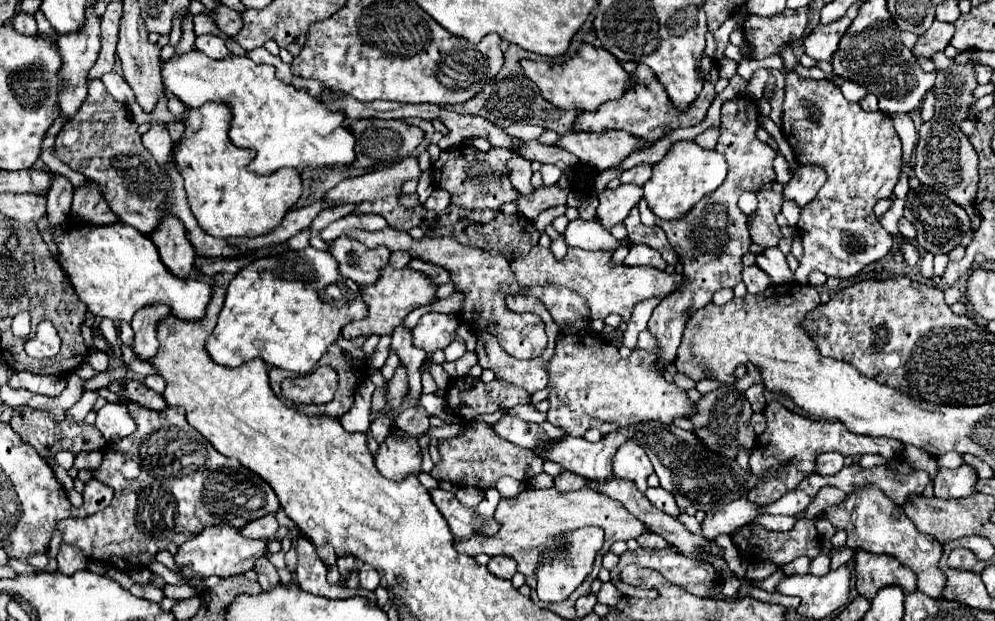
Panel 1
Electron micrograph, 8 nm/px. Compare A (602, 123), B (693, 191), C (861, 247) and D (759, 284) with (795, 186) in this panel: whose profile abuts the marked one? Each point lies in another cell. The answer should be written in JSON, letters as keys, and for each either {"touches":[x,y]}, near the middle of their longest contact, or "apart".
{"A":"apart","B":"apart","C":{"touches":[821,186]},"D":"apart"}

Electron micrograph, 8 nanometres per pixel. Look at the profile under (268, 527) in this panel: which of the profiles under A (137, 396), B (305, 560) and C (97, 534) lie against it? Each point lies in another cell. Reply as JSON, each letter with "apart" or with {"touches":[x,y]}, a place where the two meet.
{"A":"apart","B":"apart","C":{"touches":[256,519]}}

